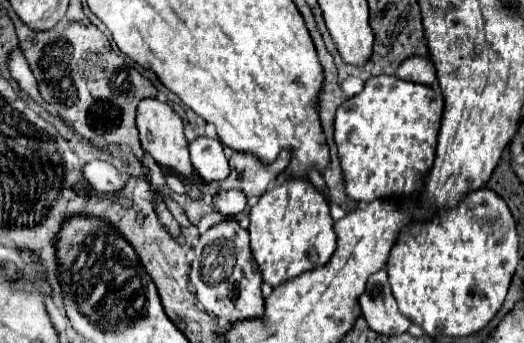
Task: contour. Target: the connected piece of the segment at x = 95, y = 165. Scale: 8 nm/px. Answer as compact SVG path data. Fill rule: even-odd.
M92 160L84 166L86 180L98 190L98 192L120 192L126 184L124 176L108 162Z

